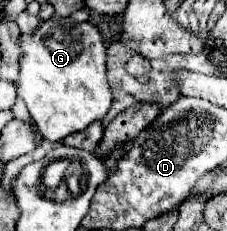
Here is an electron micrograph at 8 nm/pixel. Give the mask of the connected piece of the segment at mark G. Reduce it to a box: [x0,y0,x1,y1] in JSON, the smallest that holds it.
[18,17,112,143]

